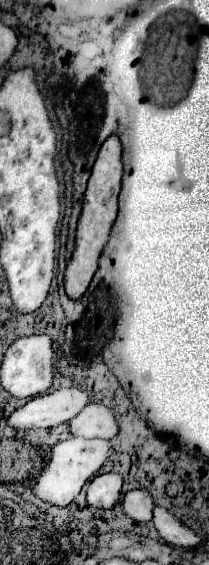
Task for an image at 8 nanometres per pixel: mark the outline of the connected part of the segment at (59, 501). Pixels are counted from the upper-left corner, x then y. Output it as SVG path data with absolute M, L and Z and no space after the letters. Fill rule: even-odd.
M67 438L67 440L59 440L51 452L49 452L49 462L39 470L39 474L35 476L35 482L31 486L33 494L53 506L65 508L69 506L75 496L81 492L83 484L93 478L97 474L97 470L105 464L107 456L109 456L109 442L107 440L87 440L87 438Z

